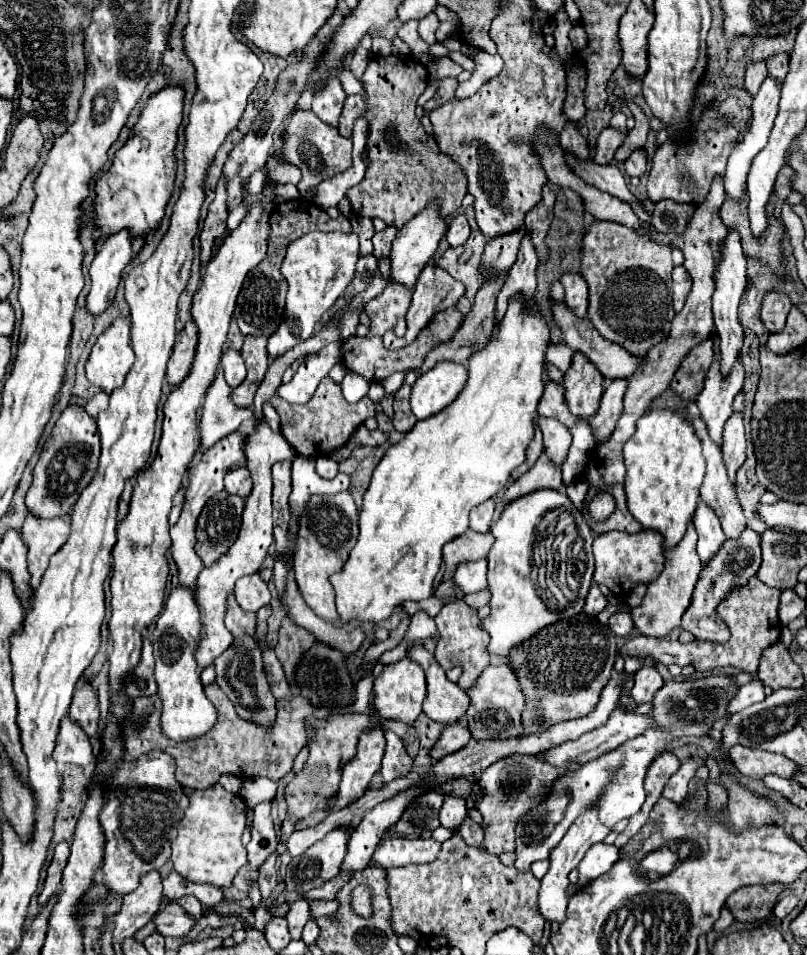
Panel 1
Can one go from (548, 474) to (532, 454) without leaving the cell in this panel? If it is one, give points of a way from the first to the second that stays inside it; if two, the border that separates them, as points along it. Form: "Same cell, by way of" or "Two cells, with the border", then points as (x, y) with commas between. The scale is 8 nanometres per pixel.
Two cells, with the border (514, 481), (518, 480), (525, 472), (528, 472), (541, 457), (541, 454), (544, 453)

